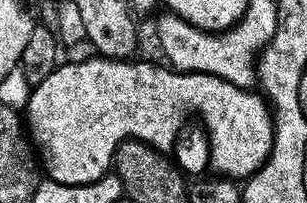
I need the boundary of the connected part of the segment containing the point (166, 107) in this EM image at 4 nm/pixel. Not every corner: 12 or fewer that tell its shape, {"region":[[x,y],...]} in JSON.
{"region":[[101,55],[31,88],[51,182],[92,184],[122,142],[171,152],[198,112],[217,174],[272,152],[267,100],[213,74]]}

